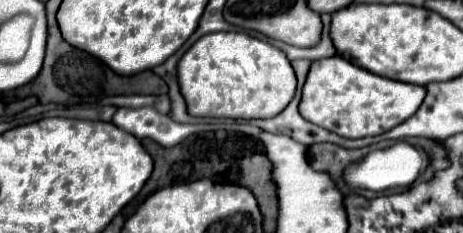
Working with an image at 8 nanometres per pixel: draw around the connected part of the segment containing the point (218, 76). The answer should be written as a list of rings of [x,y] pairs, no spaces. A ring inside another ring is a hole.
[[[209,33],[201,37],[181,57],[177,71],[181,93],[189,105],[189,113],[195,117],[273,117],[289,105],[297,85],[295,71],[285,53],[247,33]]]

